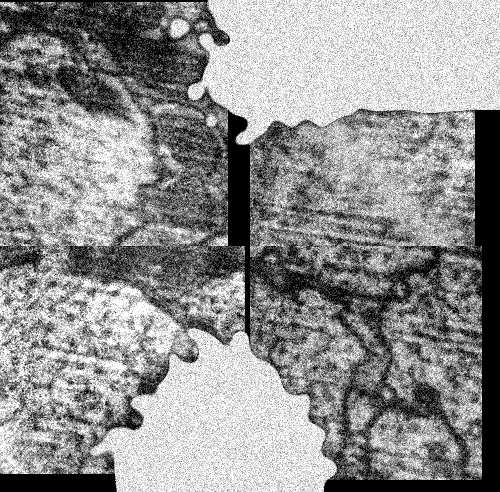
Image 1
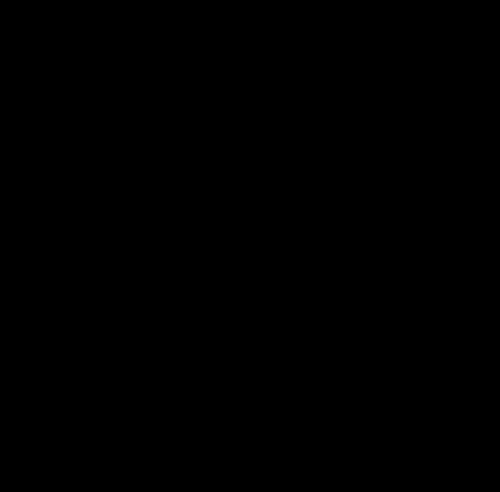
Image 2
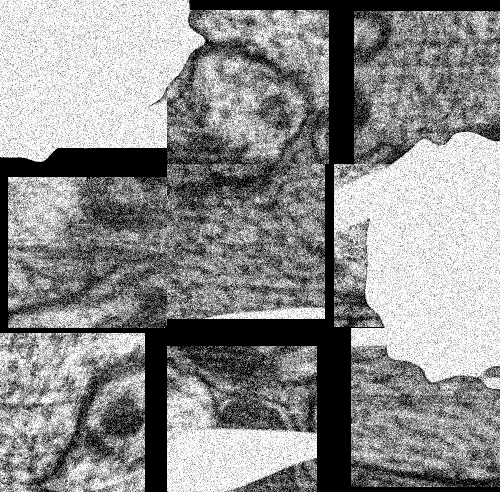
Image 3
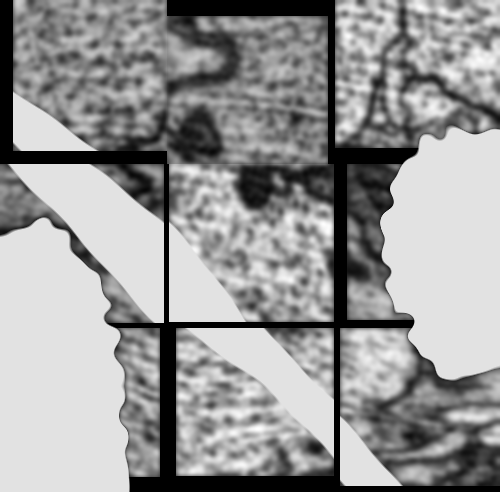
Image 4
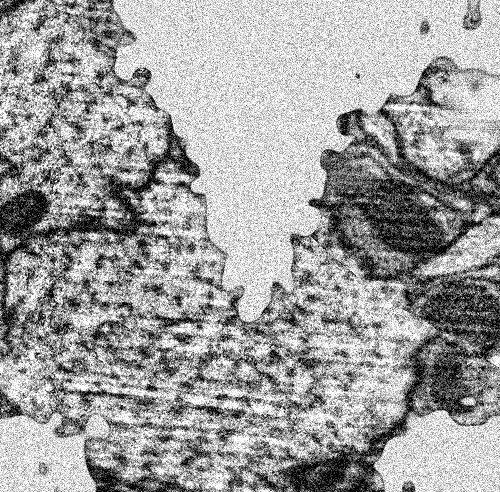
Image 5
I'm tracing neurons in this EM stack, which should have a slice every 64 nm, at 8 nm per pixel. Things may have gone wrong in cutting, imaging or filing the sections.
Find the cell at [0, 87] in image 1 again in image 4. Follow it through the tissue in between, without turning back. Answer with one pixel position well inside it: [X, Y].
[188, 364]

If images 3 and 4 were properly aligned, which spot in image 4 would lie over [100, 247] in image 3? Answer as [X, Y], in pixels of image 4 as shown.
[444, 408]

